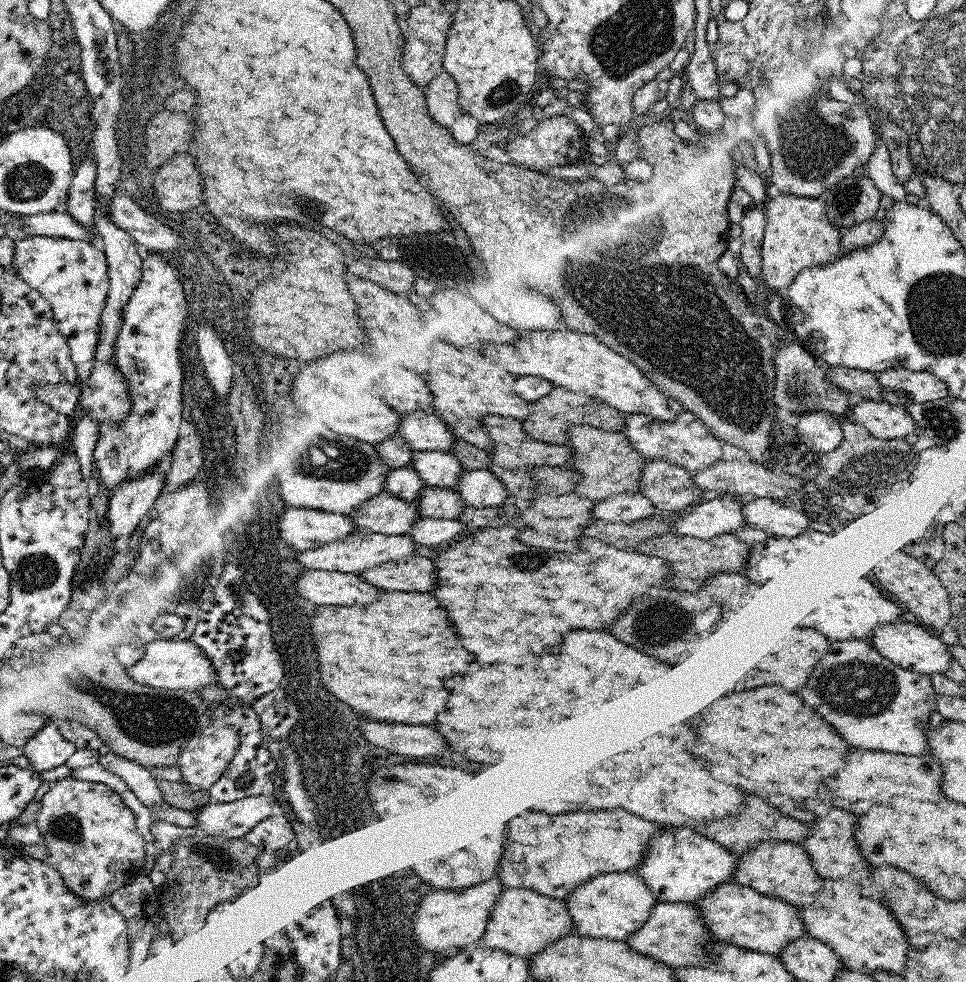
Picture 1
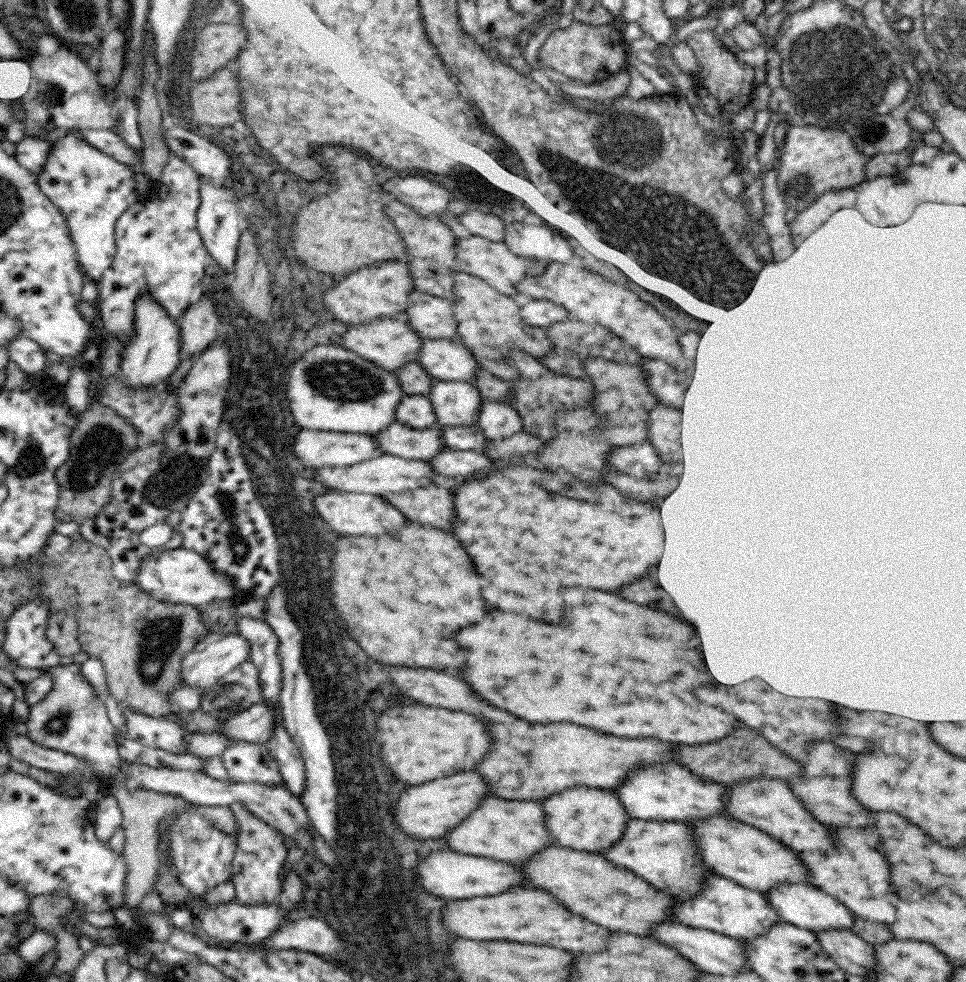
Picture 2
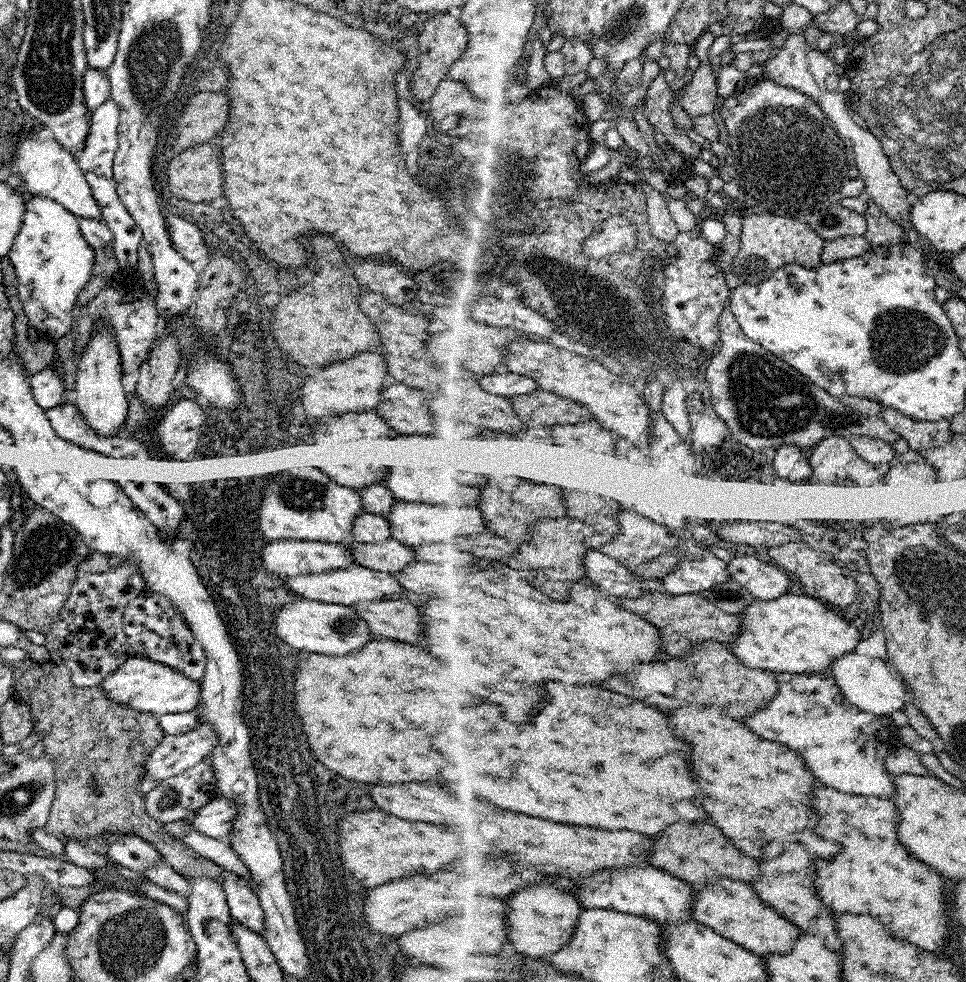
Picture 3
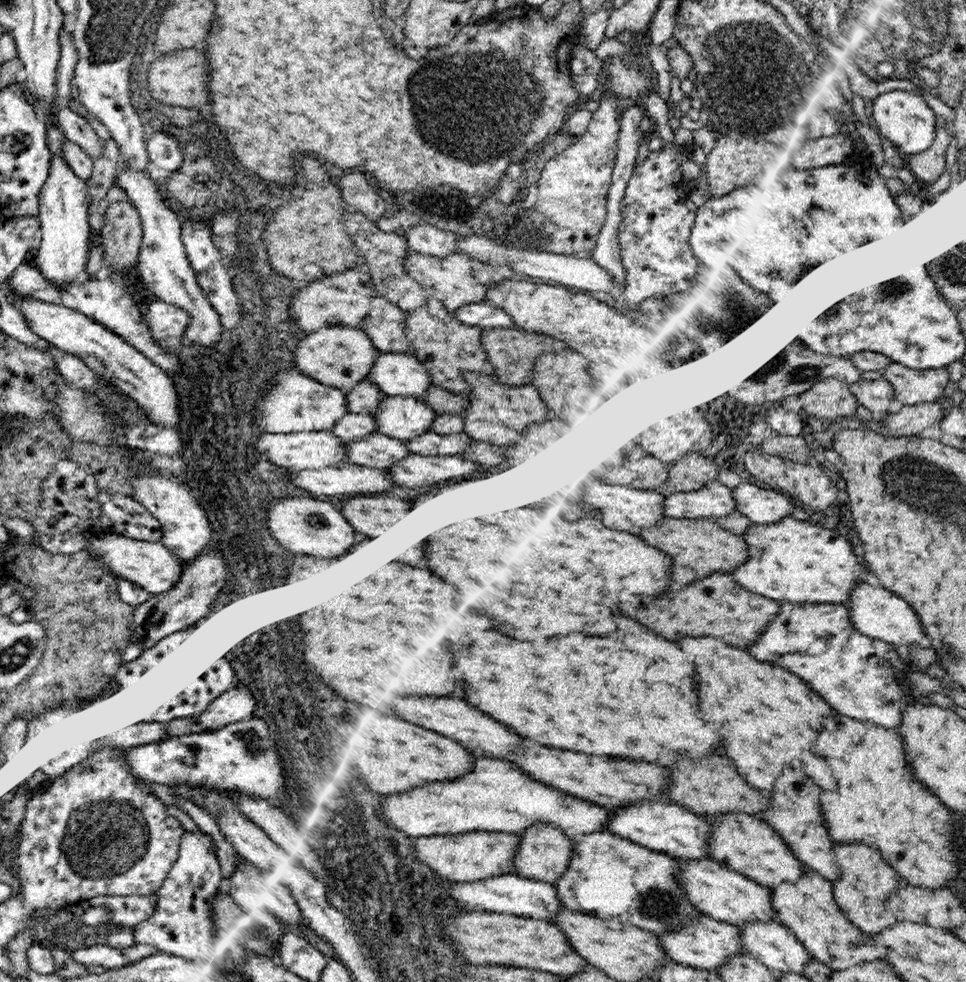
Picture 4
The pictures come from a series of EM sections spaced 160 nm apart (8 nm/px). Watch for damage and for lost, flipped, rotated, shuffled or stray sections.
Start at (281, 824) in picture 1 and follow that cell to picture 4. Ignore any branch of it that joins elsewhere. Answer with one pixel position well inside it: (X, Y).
(182, 926)

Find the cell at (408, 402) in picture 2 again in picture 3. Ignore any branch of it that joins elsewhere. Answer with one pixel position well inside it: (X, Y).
(370, 527)

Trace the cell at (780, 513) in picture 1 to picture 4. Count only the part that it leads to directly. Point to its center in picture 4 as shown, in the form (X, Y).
(764, 507)

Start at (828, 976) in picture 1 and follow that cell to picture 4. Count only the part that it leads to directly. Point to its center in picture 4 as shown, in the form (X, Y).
(772, 943)

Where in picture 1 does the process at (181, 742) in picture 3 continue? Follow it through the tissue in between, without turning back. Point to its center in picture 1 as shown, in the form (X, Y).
(206, 759)

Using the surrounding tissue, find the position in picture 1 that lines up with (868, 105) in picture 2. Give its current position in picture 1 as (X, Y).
(849, 164)

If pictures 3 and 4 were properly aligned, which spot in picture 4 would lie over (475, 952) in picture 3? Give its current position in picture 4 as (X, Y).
(461, 877)

